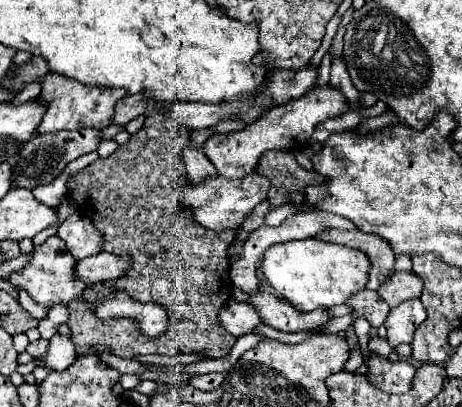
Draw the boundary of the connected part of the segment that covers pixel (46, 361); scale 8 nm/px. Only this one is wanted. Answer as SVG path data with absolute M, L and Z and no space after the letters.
M55 334L49 340L49 348L47 348L47 352L43 356L35 358L29 364L19 364L16 371L24 376L29 372L33 372L37 366L43 366L43 368L49 368L49 370L63 370L73 360L75 360L73 342L65 334Z

